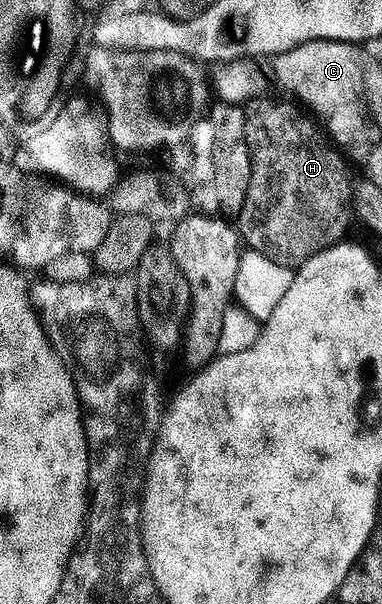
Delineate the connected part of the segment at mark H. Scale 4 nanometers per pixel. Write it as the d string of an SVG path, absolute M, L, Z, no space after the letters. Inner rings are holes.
M270 97L254 98L243 107L242 141L248 145L250 156L250 188L246 188L238 215L238 233L247 249L262 252L262 256L278 264L295 268L325 246L335 246L345 235L354 184L348 180L349 163L345 155L331 141L320 139L321 127L307 113L300 114L301 107L295 101L275 102Z

